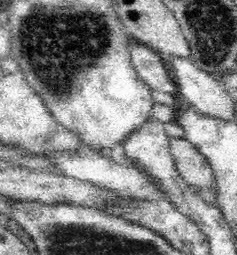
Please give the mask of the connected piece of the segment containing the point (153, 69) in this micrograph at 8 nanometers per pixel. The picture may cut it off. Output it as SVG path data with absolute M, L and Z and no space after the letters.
M144 44L132 47L130 51L131 64L139 75L139 79L152 90L177 92L177 84L170 70L155 50Z

